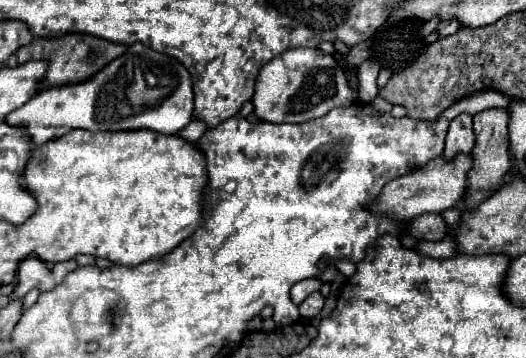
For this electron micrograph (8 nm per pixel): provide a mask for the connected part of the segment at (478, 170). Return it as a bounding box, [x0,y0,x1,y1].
[462,109,510,209]

